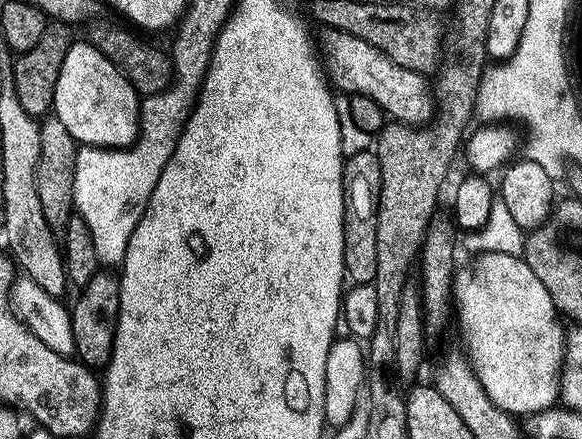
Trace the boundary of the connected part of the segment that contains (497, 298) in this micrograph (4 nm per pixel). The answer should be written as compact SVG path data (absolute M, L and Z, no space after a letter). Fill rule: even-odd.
M498 251L498 253L481 253L474 259L470 265L465 265L456 270L453 275L453 295L452 304L455 306L455 317L461 320L461 329L465 332L464 352L467 354L469 364L473 366L473 370L477 372L479 383L483 383L483 389L487 391L487 395L498 405L503 411L514 415L532 415L543 411L544 409L552 409L558 404L559 390L561 388L561 360L565 358L565 334L566 330L561 329L561 325L557 322L559 318L559 310L553 305L551 295L547 295L547 287L543 287L543 283L539 283L539 279L535 276L535 271L531 271L531 267L526 263L524 256L514 253L506 253Z

